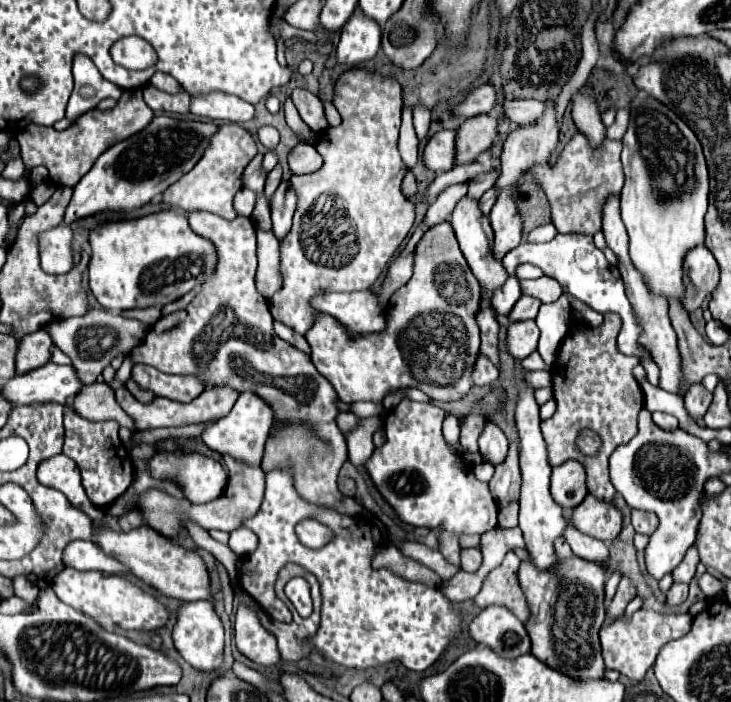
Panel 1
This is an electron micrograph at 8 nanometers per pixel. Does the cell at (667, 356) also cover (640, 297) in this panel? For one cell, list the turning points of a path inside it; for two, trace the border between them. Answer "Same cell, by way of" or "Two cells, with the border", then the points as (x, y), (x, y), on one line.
Same cell, by way of (667, 354)

